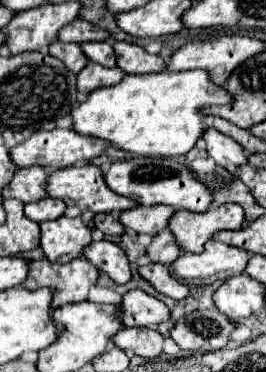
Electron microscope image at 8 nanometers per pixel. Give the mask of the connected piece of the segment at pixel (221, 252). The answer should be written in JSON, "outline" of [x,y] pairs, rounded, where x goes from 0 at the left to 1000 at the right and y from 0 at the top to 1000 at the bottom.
{"outline":[[[789,645],[752,683],[684,683],[639,726],[677,753],[789,753],[797,742],[850,753],[910,737],[932,694],[940,683],[925,672]]]}

